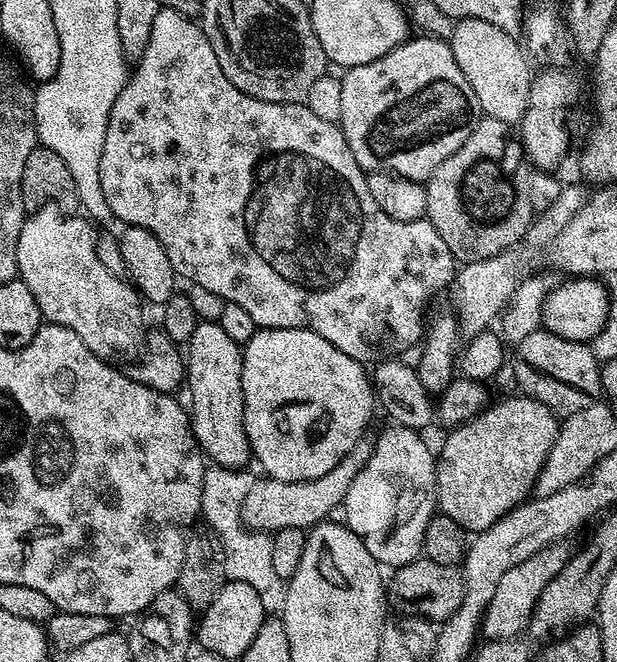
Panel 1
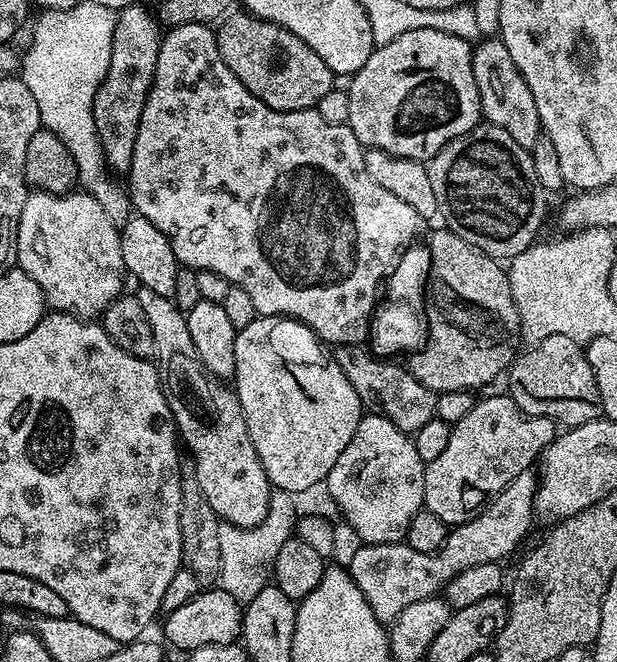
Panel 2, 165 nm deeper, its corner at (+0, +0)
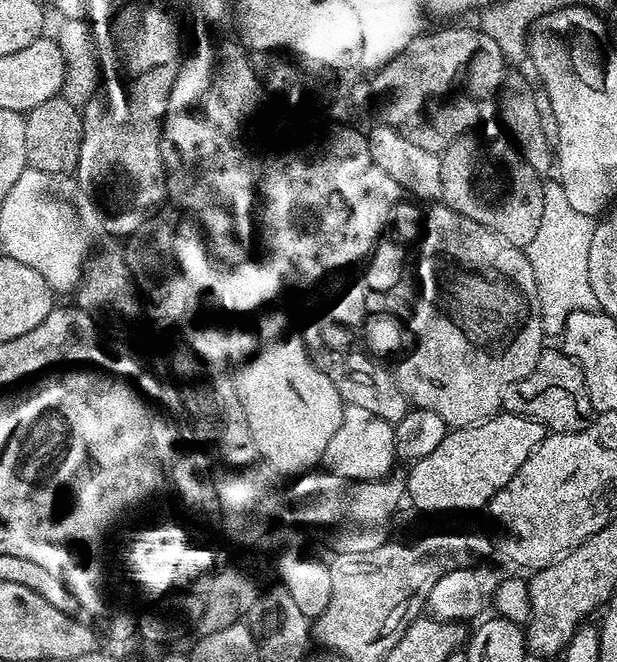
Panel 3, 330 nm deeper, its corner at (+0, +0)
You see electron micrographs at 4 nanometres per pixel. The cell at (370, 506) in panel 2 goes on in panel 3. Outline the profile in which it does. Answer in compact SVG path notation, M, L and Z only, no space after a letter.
M345 404L342 426L338 426L334 438L330 438L322 464L327 471L348 480L381 481L392 476L392 467L398 464L394 425L378 418L378 414L370 414L363 406Z

